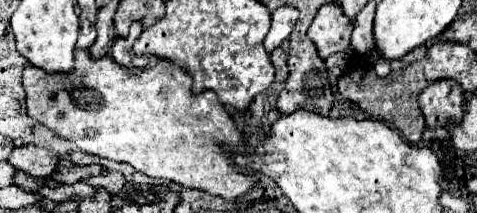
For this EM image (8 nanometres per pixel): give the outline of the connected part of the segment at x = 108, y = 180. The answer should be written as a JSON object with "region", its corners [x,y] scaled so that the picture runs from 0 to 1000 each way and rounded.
{"region":[[[224,803],[224,812],[216,812],[216,822],[199,822],[199,831],[182,831],[178,840],[187,869],[195,869],[195,878],[216,878],[216,887],[224,887],[233,915],[241,915],[241,906],[249,906],[258,878],[262,878],[262,831],[254,822],[254,812],[233,812],[233,803]]]}

